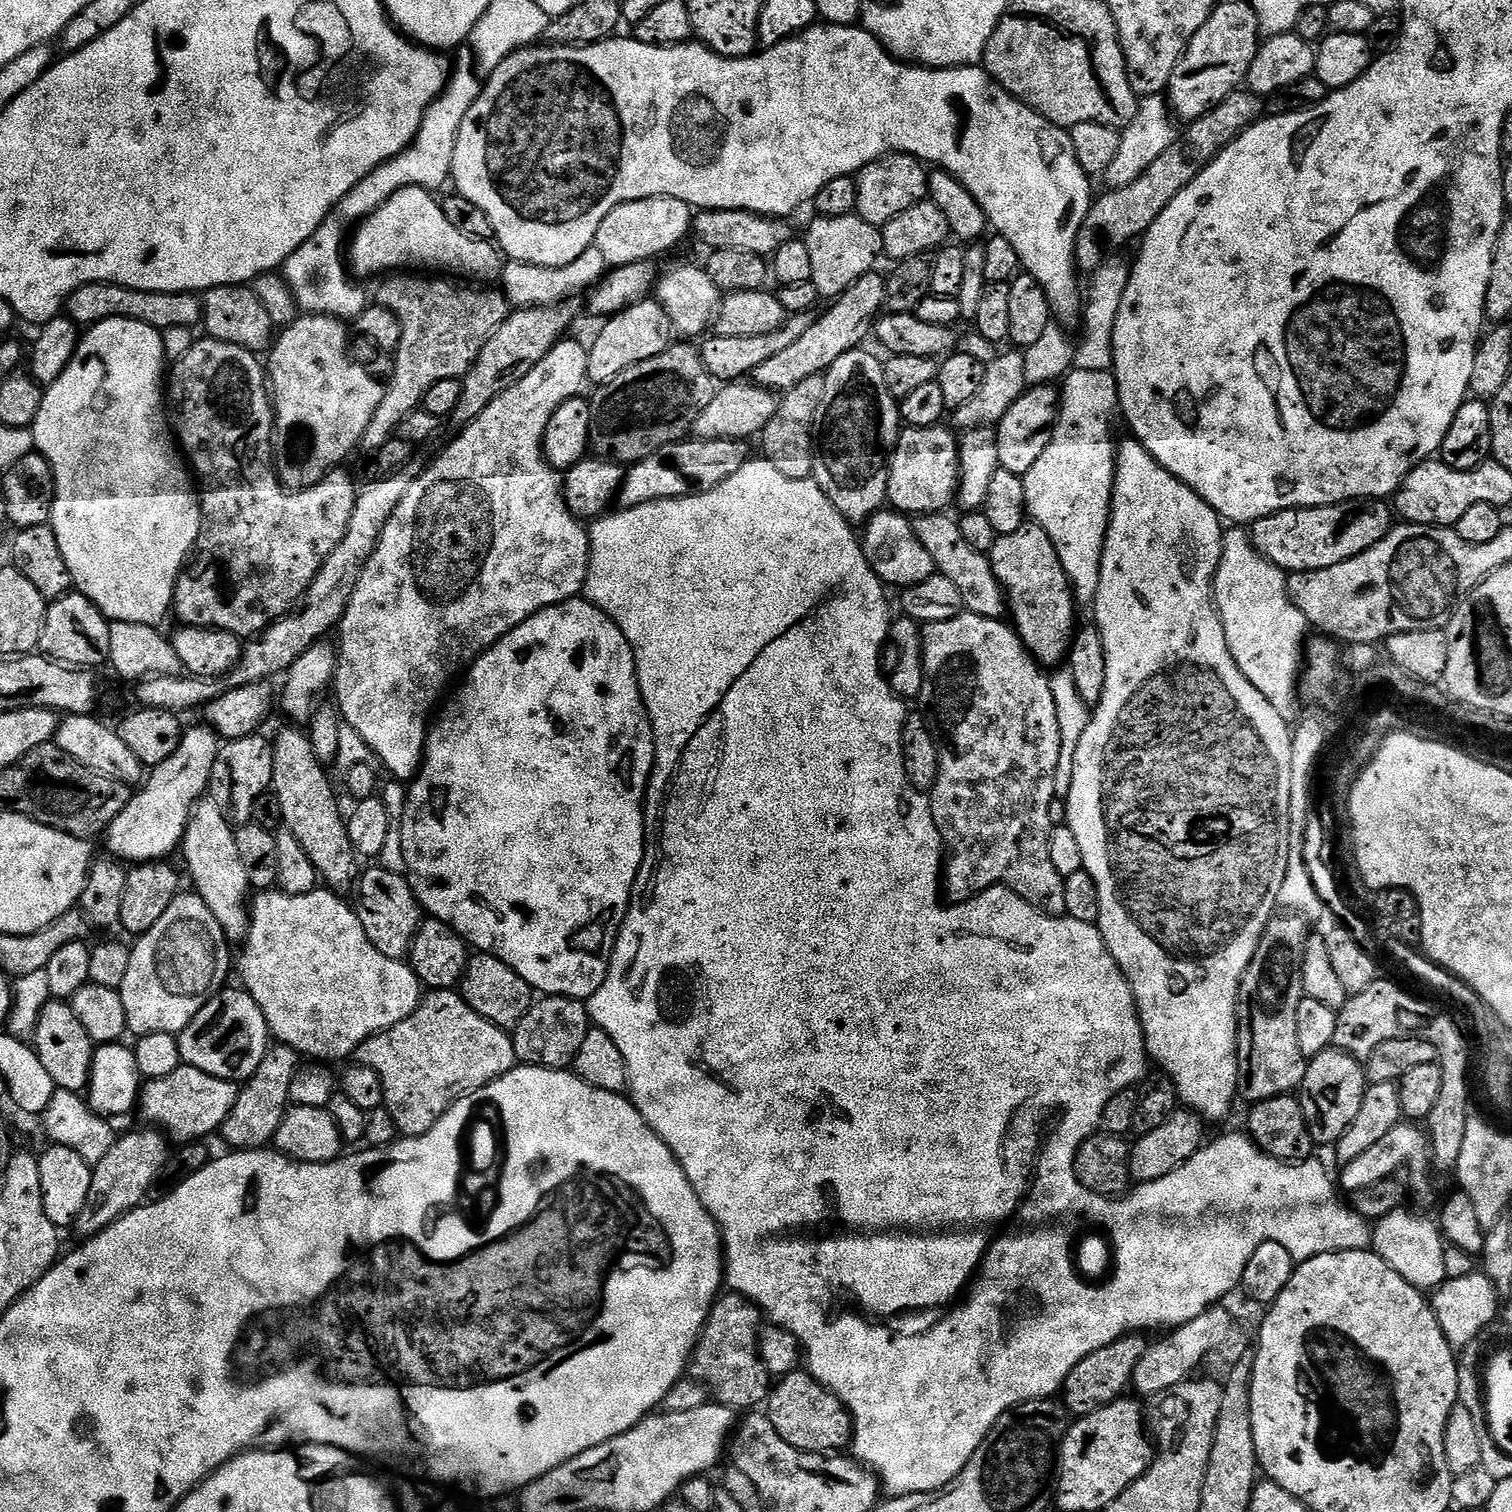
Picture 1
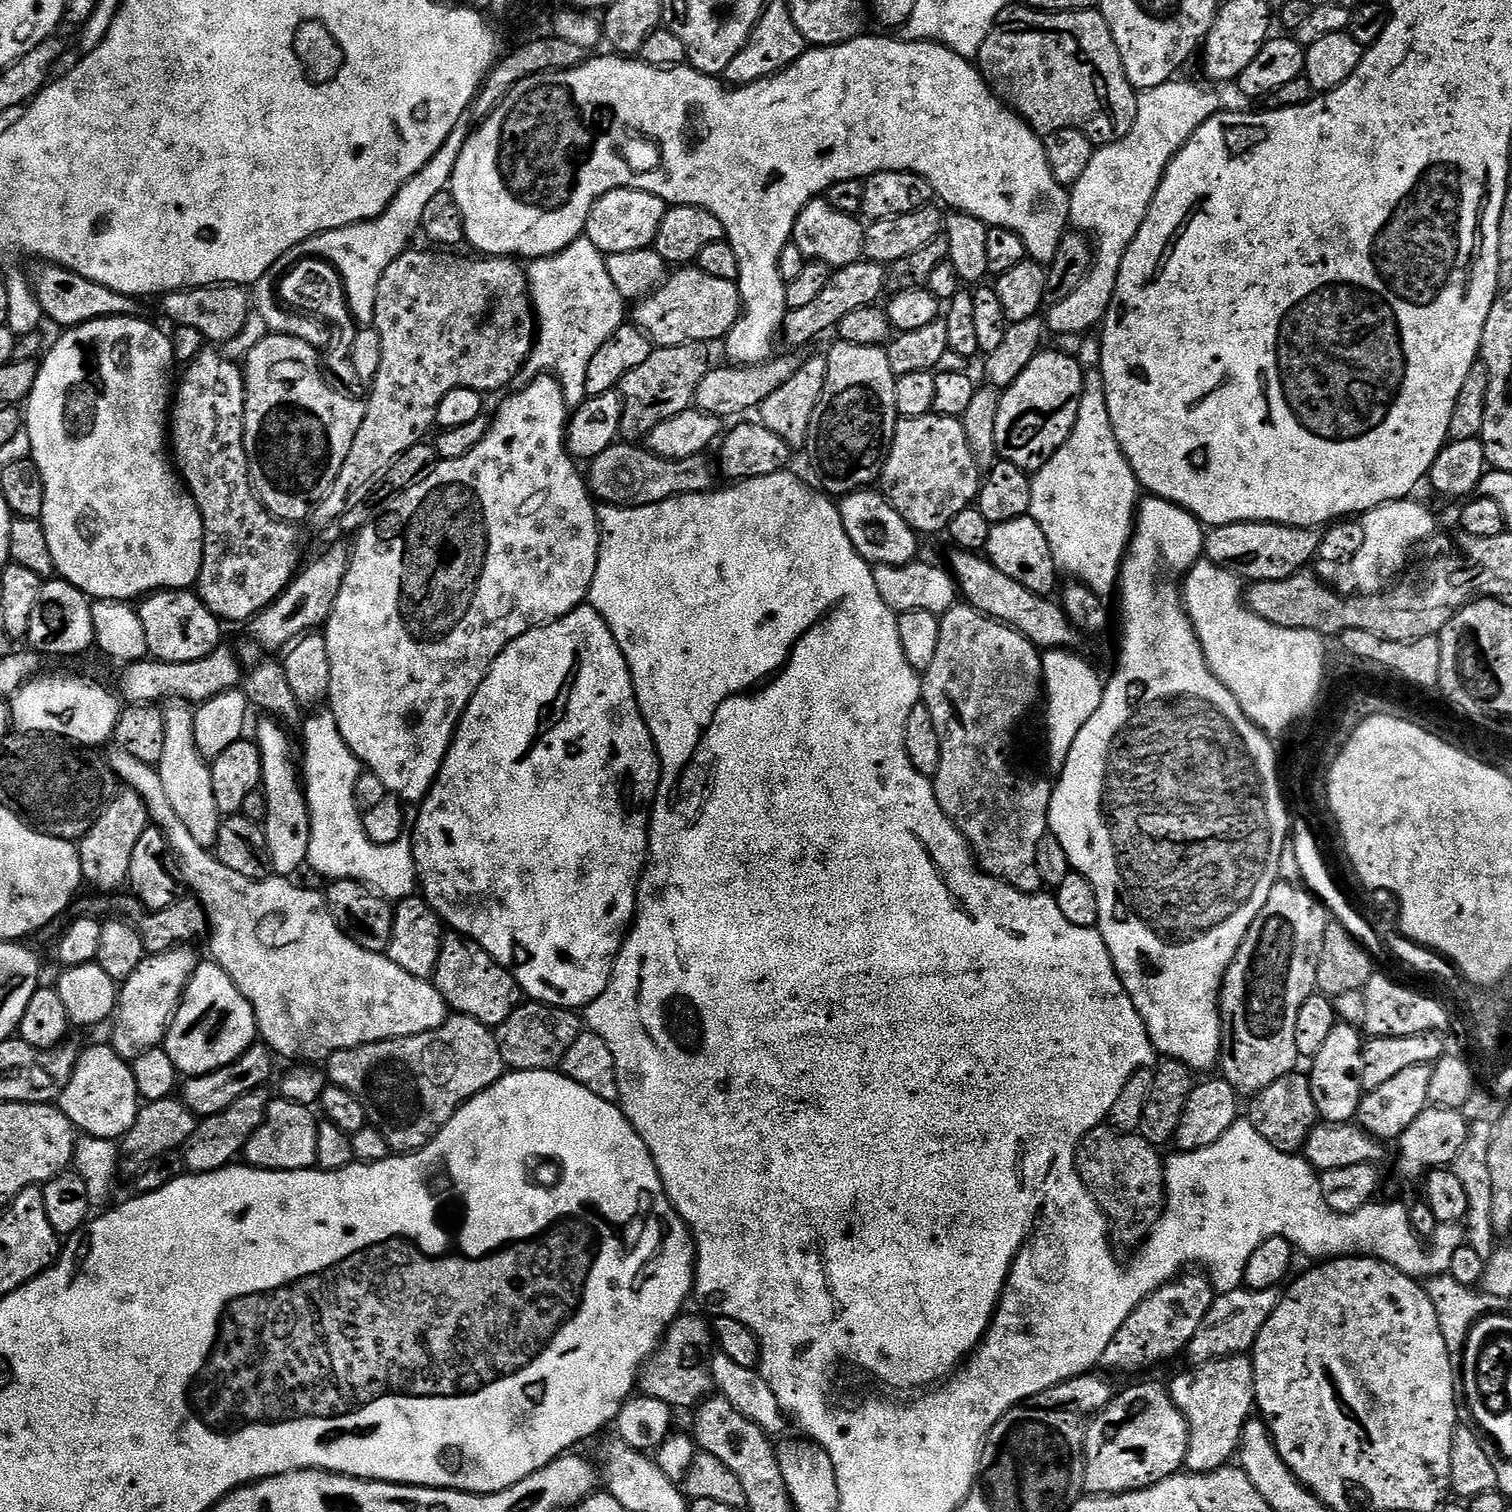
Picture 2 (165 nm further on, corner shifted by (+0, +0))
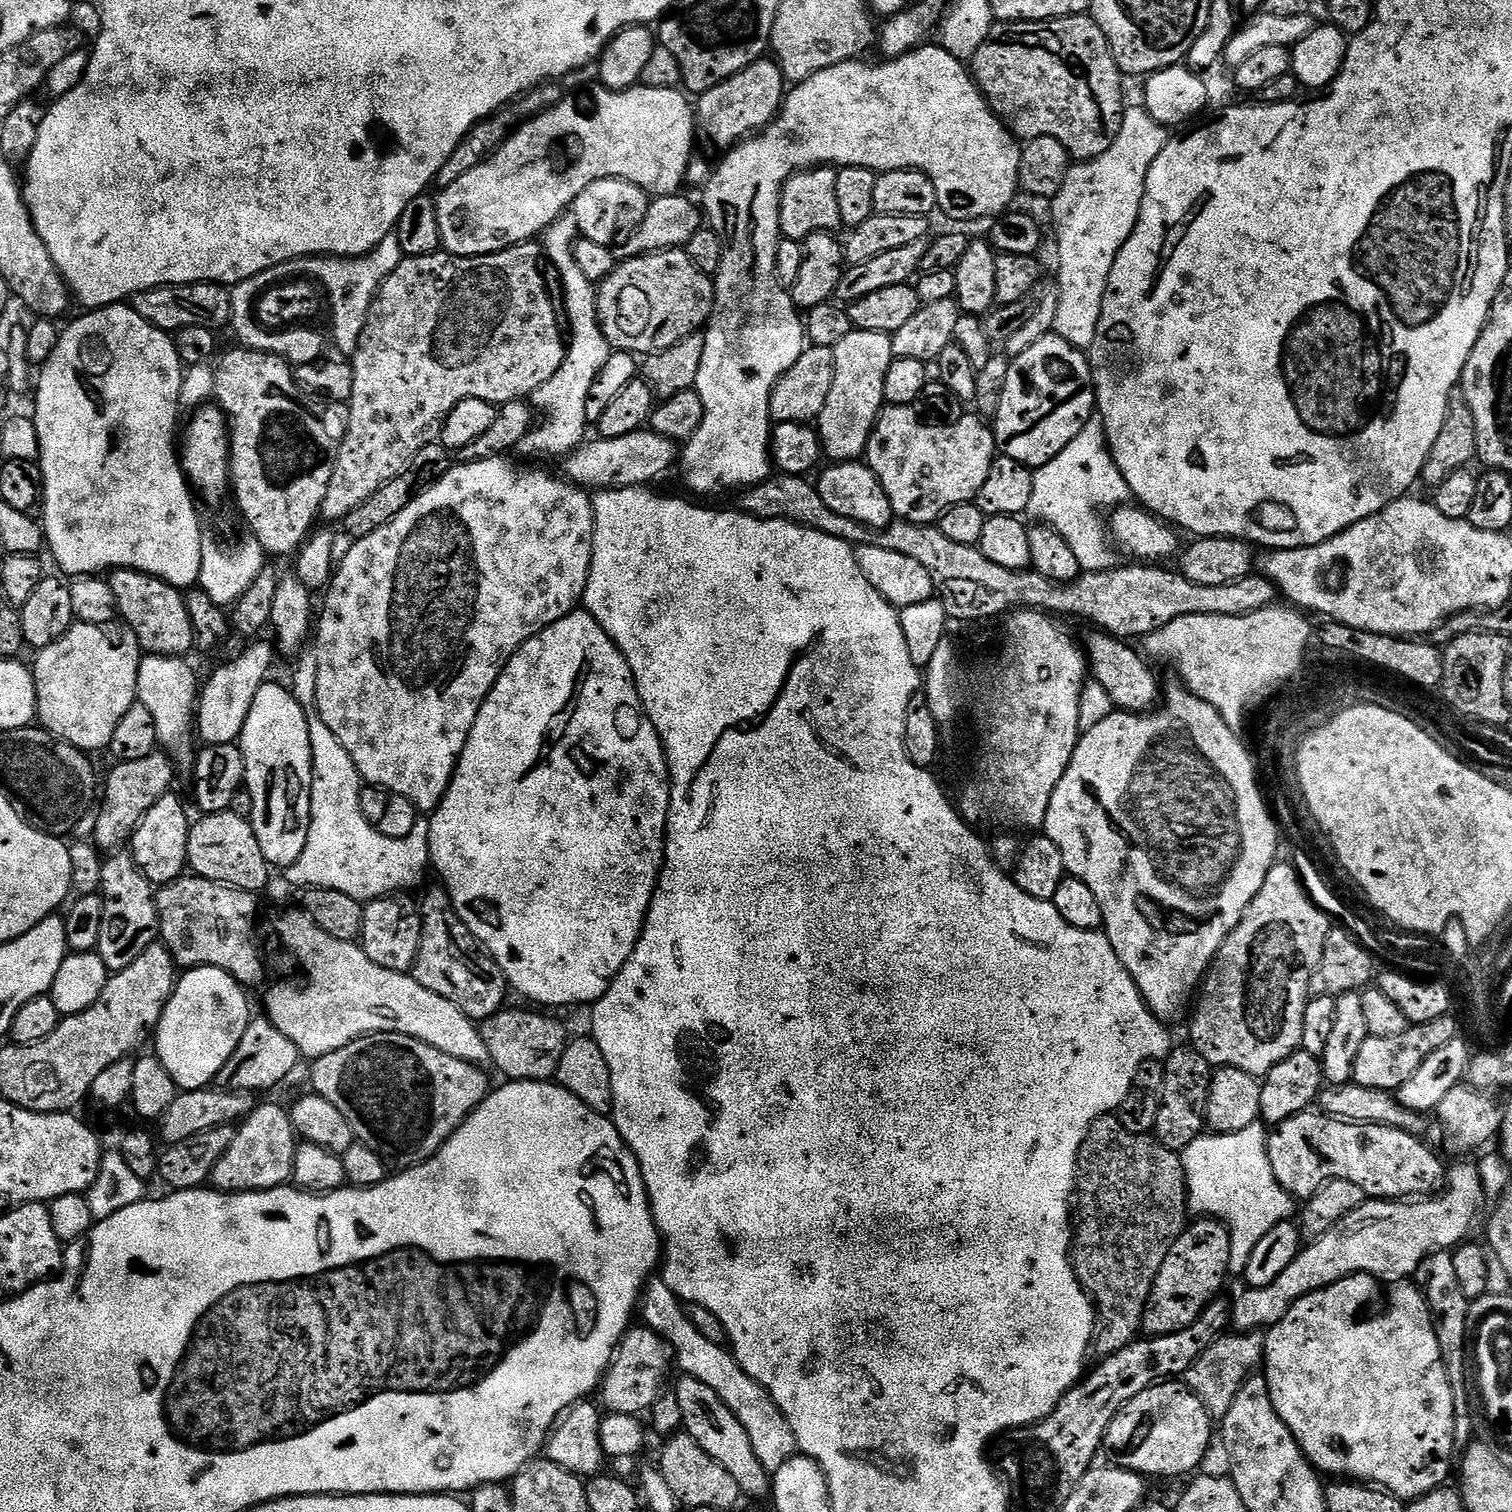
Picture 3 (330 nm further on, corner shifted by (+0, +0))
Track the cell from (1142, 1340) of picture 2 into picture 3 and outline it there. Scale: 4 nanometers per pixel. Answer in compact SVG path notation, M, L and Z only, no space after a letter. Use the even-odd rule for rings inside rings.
M1196 1218L1185 1227L1184 1233L1170 1246L1158 1278L1150 1290L1140 1322L1143 1335L1165 1336L1186 1330L1204 1313L1206 1306L1221 1295L1224 1279L1230 1276L1230 1234L1227 1226L1215 1218Z

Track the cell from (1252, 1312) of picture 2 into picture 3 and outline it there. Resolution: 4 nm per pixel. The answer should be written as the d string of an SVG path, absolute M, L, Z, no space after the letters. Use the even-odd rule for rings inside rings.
M1475 1163L1460 1164L1453 1172L1451 1169L1446 1176L1446 1187L1439 1194L1432 1194L1415 1202L1405 1202L1403 1199L1369 1199L1361 1208L1355 1208L1353 1212L1346 1214L1346 1218L1342 1218L1334 1227L1326 1230L1326 1234L1301 1247L1298 1258L1294 1258L1294 1262L1290 1262L1290 1266L1286 1266L1286 1270L1282 1270L1282 1274L1278 1274L1278 1278L1270 1282L1270 1286L1248 1288L1237 1300L1233 1299L1231 1327L1238 1332L1272 1328L1279 1320L1286 1318L1294 1302L1306 1298L1306 1294L1314 1290L1322 1290L1338 1282L1343 1276L1353 1276L1355 1272L1365 1272L1377 1278L1385 1276L1386 1279L1392 1280L1391 1282L1415 1277L1418 1266L1428 1255L1432 1252L1455 1249L1467 1237L1464 1235L1471 1230L1472 1223L1480 1212L1480 1203L1485 1203L1485 1200L1484 1182Z

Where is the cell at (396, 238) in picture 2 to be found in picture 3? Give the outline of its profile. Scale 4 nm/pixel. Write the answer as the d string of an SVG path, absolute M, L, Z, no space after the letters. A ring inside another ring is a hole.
M393 234L382 242L378 242L378 246L374 246L374 250L370 250L364 256L303 256L297 260L282 262L254 278L246 278L231 289L231 331L236 331L236 336L240 339L237 341L243 347L251 348L257 352L265 352L268 348L300 348L300 343L303 342L304 348L308 350L304 352L304 356L315 356L316 348L309 350L309 334L300 335L297 333L291 336L266 336L264 333L257 331L256 327L253 327L249 315L249 305L251 304L252 297L264 285L271 283L274 279L283 279L283 276L287 274L308 272L329 284L332 298L335 301L336 334L339 336L340 345L342 345L340 352L351 354L356 350L356 343L364 329L368 311L378 294L378 290L382 286L382 282L386 282L388 275L400 265L403 259L405 259L405 254L402 246L399 244L399 238L396 234Z

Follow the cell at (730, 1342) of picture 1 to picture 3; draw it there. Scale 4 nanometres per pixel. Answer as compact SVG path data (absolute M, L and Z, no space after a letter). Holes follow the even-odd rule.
M646 1326L629 1327L616 1351L603 1381L598 1389L598 1396L604 1399L603 1407L608 1412L640 1416L647 1413L658 1402L658 1398L665 1395L664 1383L668 1380L668 1364L670 1368L670 1349L658 1333Z

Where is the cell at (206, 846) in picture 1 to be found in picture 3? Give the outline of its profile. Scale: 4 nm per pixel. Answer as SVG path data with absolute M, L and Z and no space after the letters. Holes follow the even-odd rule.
M145 655L140 662L138 670L138 686L136 687L136 699L150 714L154 714L154 726L158 729L159 747L172 759L173 765L180 768L184 774L191 773L198 751L197 745L192 745L194 740L194 717L198 707L198 680L196 684L196 672L188 665L187 659L179 656L149 656Z

